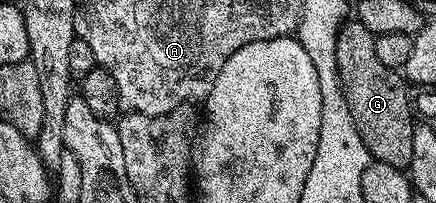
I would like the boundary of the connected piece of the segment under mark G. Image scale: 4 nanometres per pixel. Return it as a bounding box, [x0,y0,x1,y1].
[336,18,416,169]

